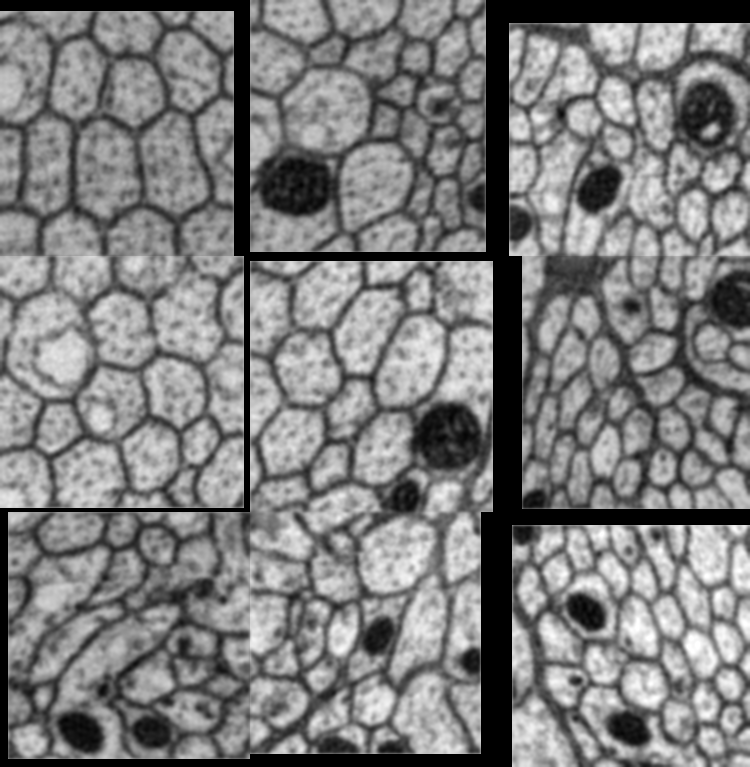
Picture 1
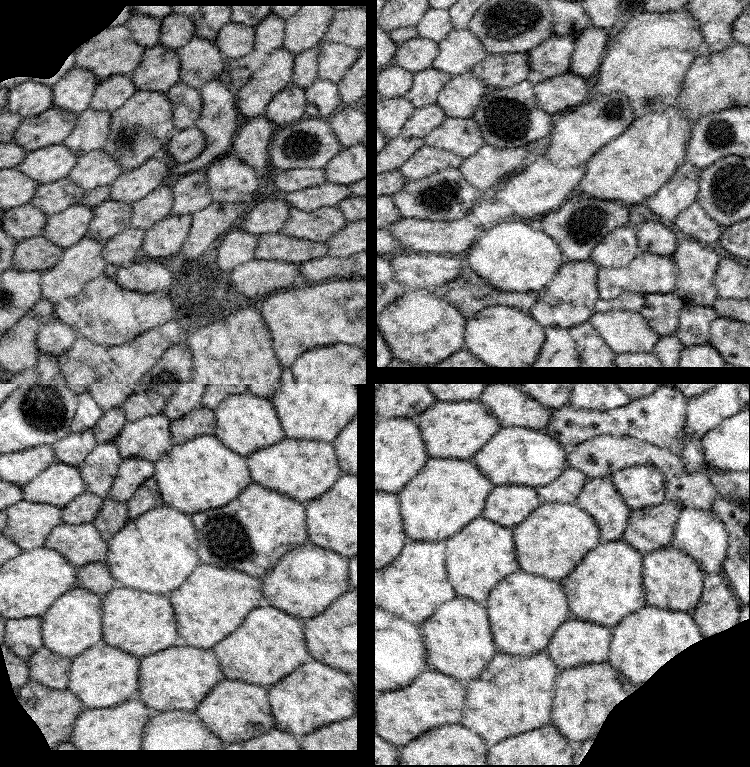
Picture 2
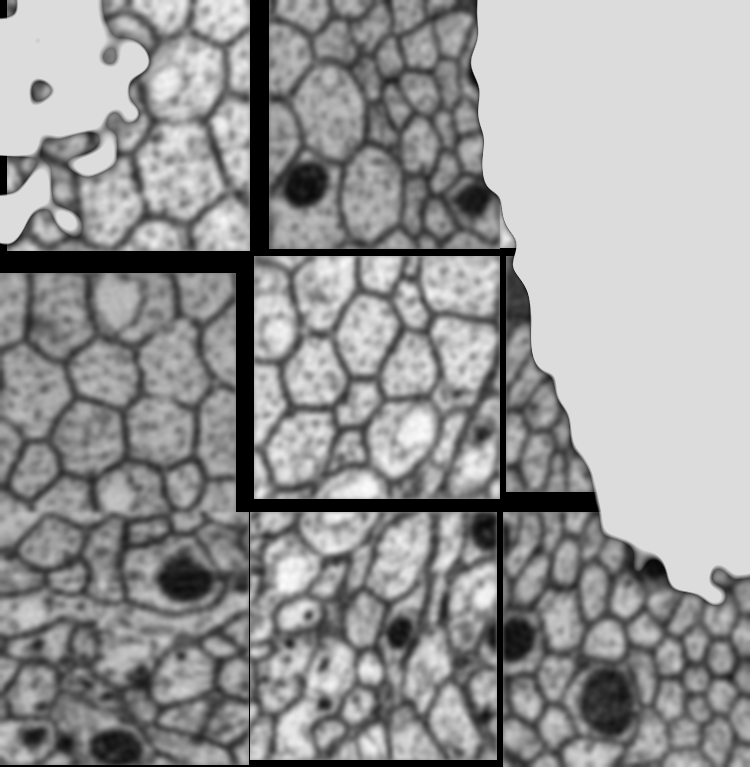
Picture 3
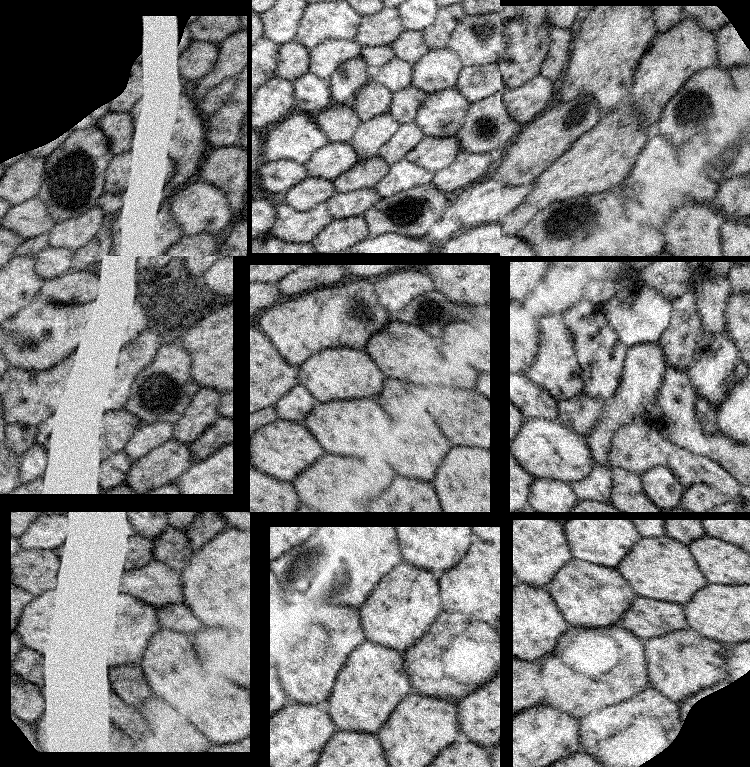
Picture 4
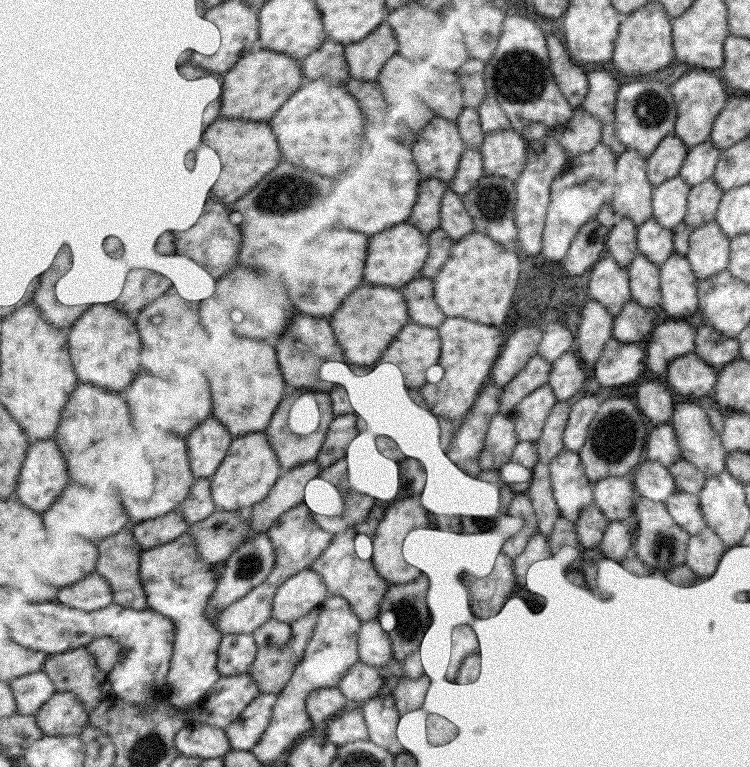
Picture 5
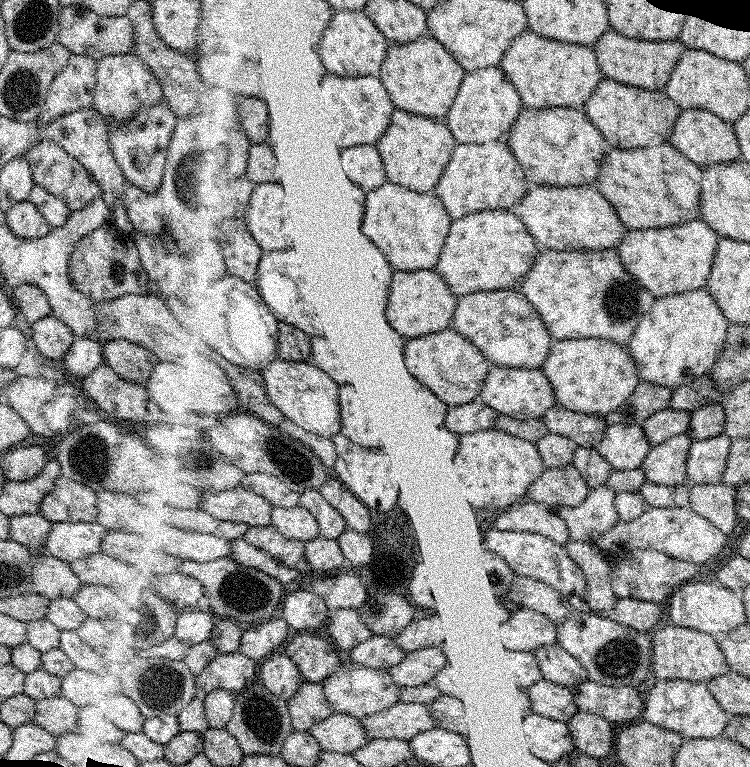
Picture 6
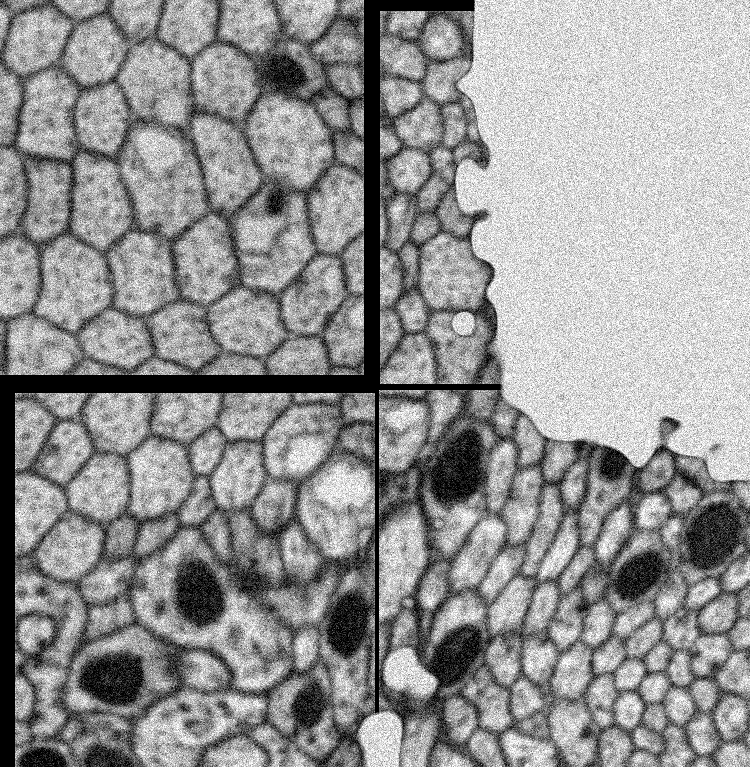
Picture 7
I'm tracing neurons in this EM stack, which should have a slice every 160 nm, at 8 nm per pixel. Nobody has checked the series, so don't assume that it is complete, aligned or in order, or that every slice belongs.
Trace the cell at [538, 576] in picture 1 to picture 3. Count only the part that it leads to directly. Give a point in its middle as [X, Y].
[472, 598]

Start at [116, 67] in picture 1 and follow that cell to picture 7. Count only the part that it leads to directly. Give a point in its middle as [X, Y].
[103, 118]

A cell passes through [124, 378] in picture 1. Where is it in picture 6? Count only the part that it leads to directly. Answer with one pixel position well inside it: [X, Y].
[420, 78]

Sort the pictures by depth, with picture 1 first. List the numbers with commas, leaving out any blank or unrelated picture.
1, 4, 2, 5, 3, 6, 7

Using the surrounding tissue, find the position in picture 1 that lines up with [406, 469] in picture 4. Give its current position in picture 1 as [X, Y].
[289, 345]

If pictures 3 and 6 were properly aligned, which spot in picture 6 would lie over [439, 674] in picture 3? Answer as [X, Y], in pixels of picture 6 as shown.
[54, 430]

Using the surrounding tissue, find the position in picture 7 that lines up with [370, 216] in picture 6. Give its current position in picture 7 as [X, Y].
[251, 429]

